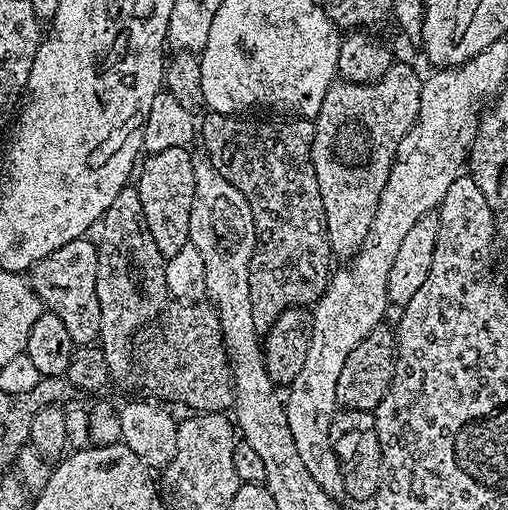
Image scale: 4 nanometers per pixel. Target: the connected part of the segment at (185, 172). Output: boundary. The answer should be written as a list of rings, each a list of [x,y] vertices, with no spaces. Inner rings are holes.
[[[188,147],[162,149],[162,153],[148,155],[145,163],[138,167],[140,180],[135,180],[134,186],[142,201],[142,213],[146,217],[150,237],[154,237],[154,245],[165,257],[178,253],[178,249],[188,244],[190,209],[194,201],[192,156],[193,152]]]

